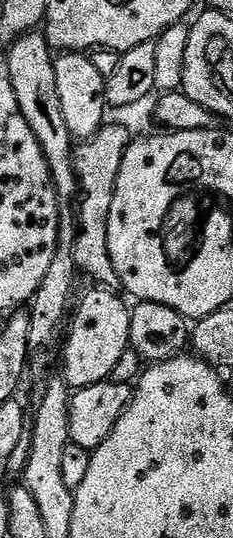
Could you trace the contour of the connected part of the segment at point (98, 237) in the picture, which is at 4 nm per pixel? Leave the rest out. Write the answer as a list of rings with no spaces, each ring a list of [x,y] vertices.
[[[113,121],[107,122],[97,131],[91,139],[83,139],[74,148],[74,172],[78,178],[80,202],[76,207],[76,226],[78,235],[74,239],[74,256],[79,272],[90,279],[95,279],[95,284],[106,289],[114,289],[119,286],[118,274],[112,265],[112,257],[108,253],[108,217],[112,213],[112,197],[116,193],[116,181],[120,177],[120,165],[124,161],[126,148],[132,142],[132,134],[126,127],[121,127]]]

